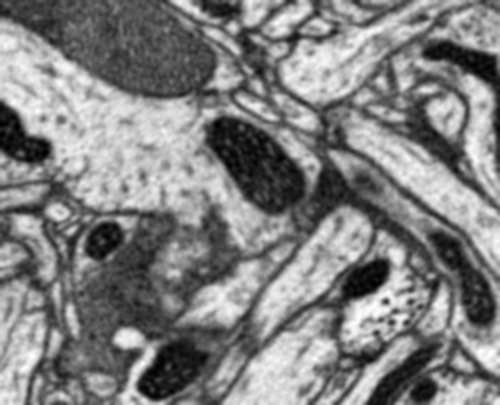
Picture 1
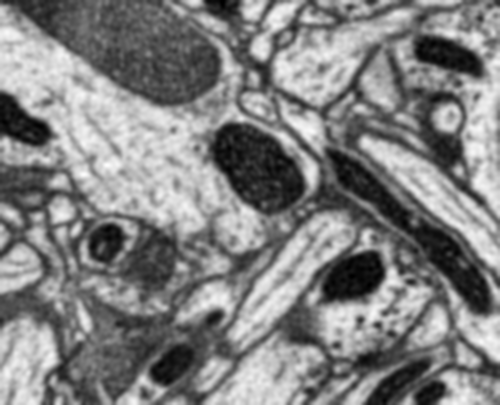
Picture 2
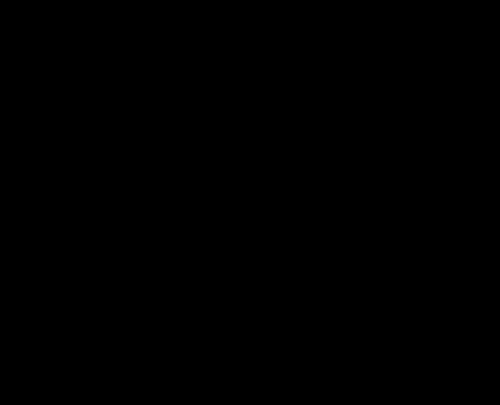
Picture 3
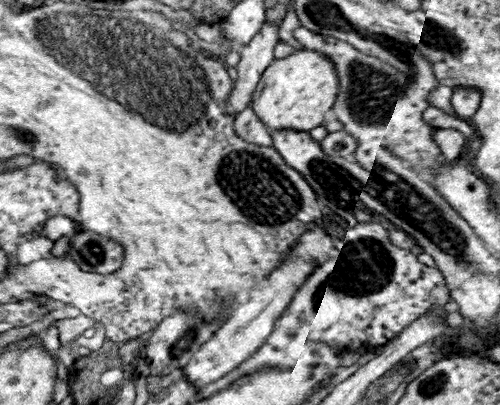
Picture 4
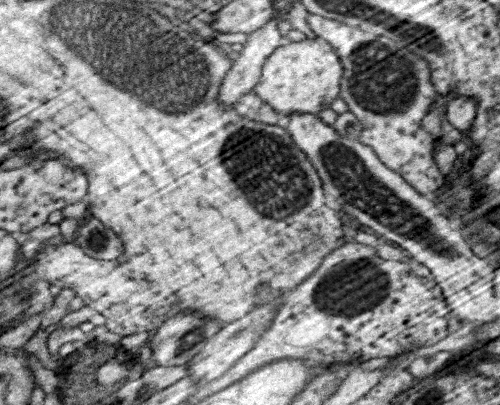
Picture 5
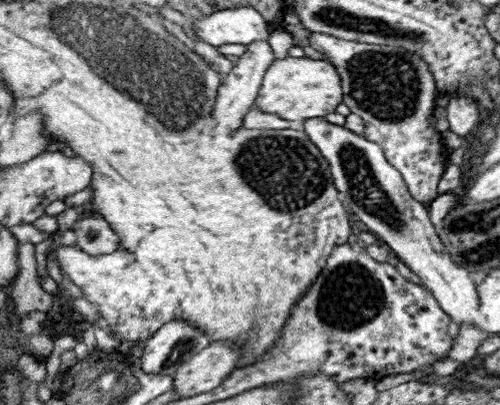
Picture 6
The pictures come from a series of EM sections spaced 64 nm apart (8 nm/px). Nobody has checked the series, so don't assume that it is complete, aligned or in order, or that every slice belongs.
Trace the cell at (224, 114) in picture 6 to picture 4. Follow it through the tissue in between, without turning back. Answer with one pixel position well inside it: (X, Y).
(255, 60)

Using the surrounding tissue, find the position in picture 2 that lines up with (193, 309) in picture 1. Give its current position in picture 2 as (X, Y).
(196, 299)

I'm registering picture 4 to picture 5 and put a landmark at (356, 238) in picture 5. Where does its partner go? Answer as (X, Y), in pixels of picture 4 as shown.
(361, 221)

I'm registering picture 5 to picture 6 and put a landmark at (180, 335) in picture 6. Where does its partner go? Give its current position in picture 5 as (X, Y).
(184, 332)

